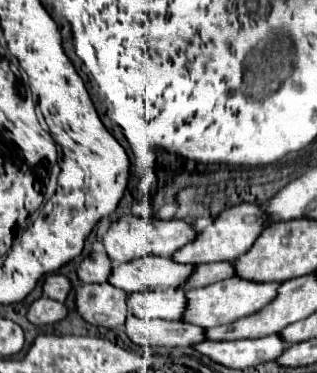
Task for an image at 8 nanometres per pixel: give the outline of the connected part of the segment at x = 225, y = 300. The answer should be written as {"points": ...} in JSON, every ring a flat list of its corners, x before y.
{"points":[[232,276,222,282,204,286,204,288,190,290,190,292,186,292,186,310,182,314,182,322,188,322,188,324,200,326,200,328,230,324,230,322,250,316,250,314,254,314,254,310,260,310,262,306,266,306,266,302,270,302,270,298,274,298,278,286,280,286,278,282,258,284,258,282,246,282,242,278]]}

